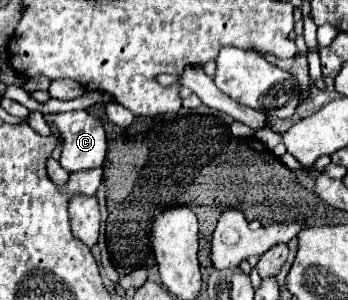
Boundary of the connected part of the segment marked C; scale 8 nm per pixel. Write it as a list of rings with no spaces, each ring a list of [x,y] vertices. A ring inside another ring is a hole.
[[[86,110],[44,114],[44,120],[52,122],[64,138],[60,156],[62,168],[66,168],[68,172],[78,172],[102,166],[108,140],[100,120],[96,120]]]

